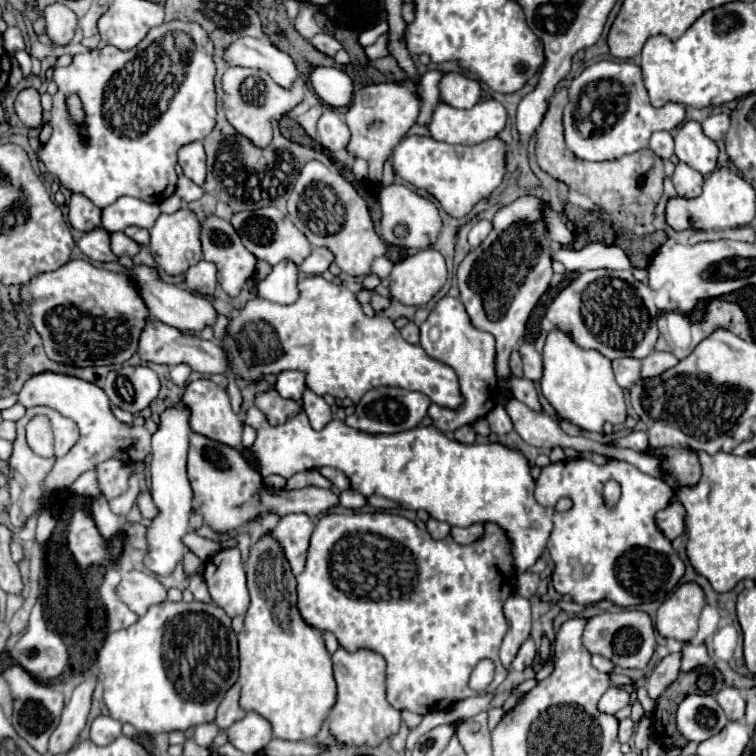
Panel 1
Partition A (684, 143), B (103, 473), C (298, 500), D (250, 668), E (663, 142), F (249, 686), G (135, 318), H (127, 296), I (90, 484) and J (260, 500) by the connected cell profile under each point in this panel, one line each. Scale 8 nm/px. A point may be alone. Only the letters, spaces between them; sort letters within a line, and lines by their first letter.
A
B
C J
D F
E
G H
I

